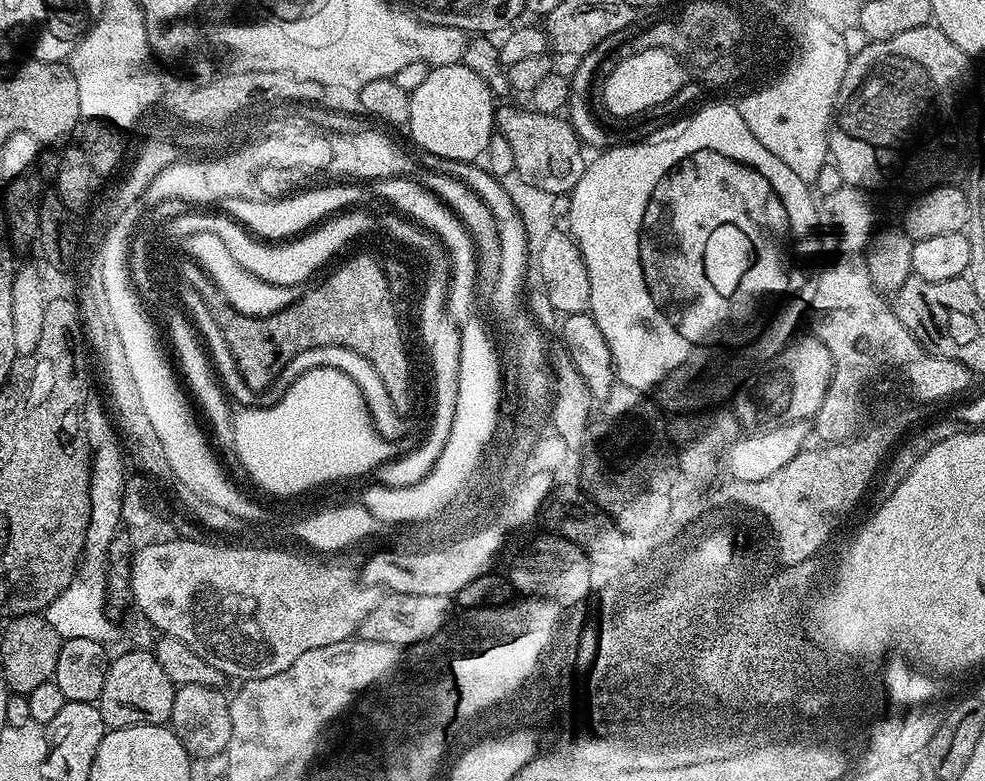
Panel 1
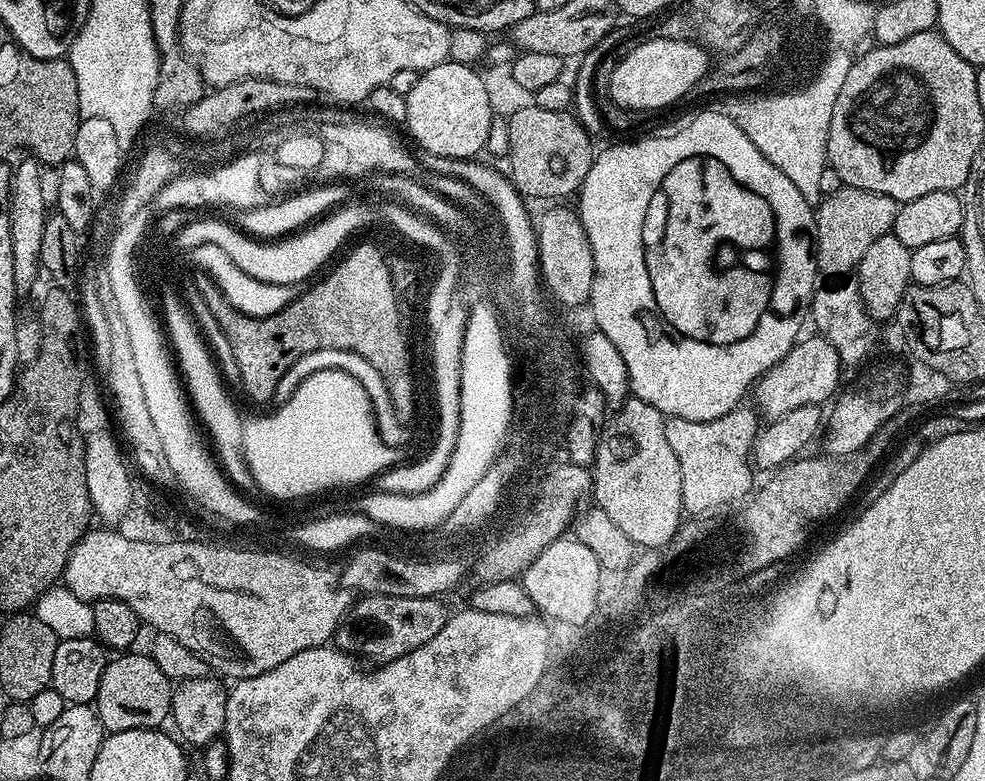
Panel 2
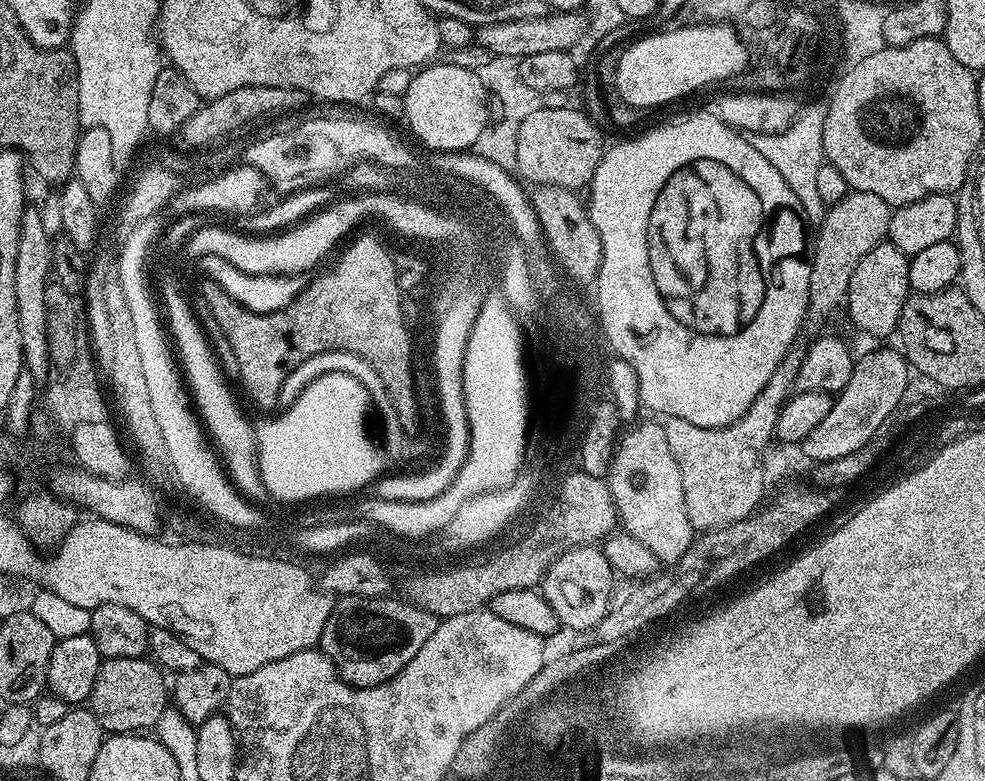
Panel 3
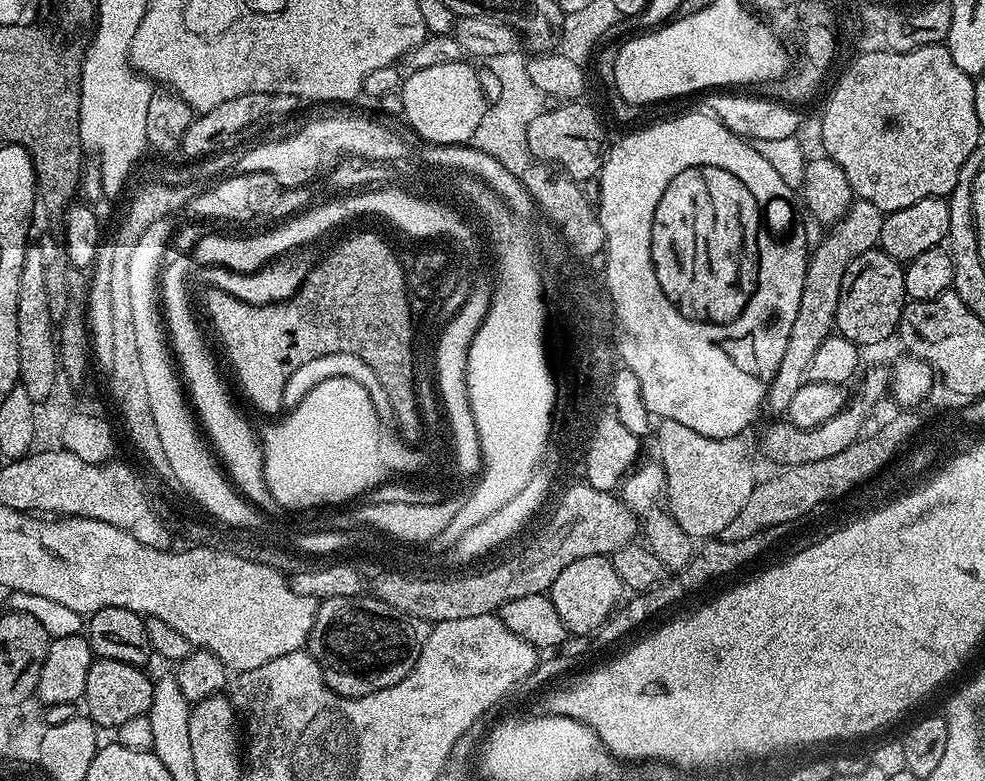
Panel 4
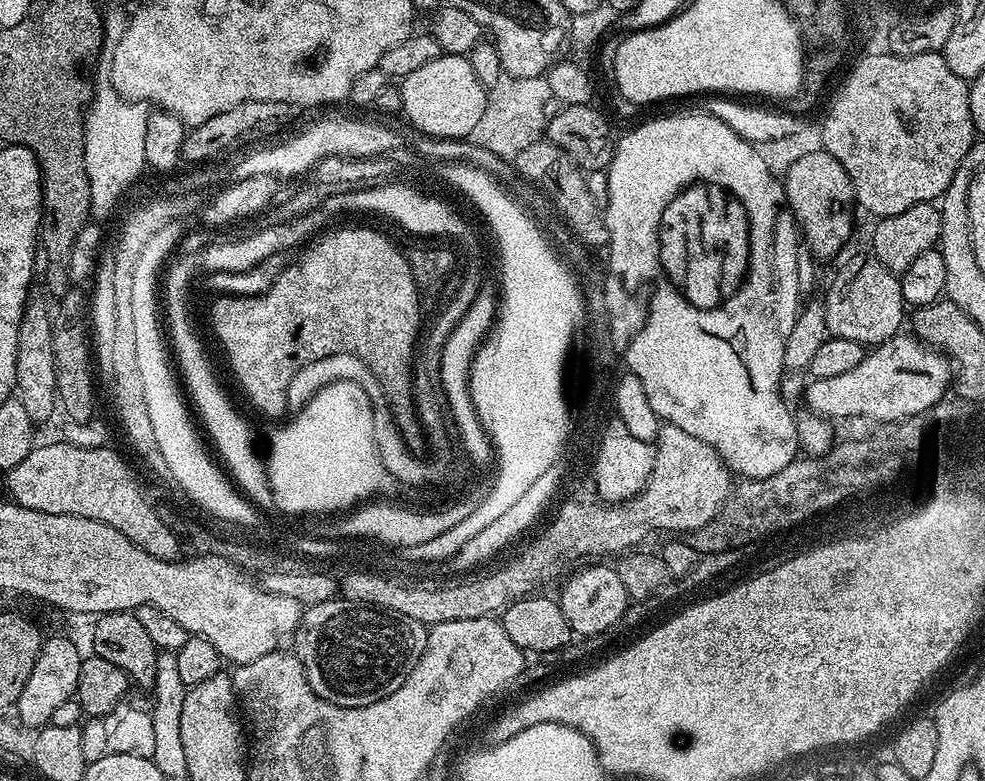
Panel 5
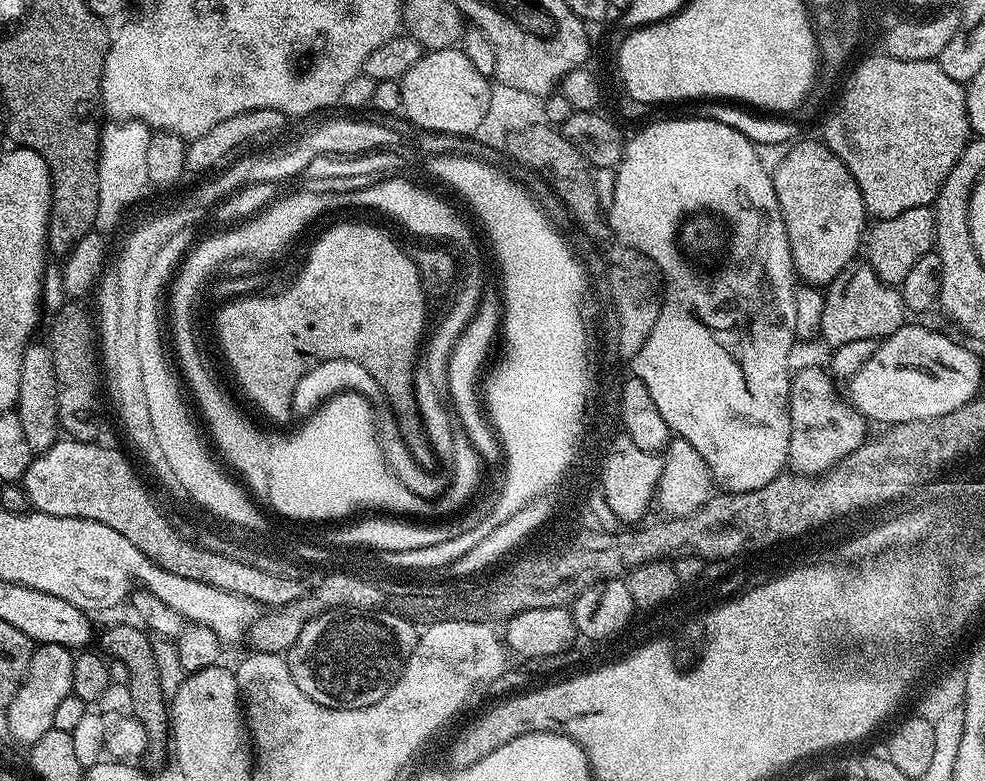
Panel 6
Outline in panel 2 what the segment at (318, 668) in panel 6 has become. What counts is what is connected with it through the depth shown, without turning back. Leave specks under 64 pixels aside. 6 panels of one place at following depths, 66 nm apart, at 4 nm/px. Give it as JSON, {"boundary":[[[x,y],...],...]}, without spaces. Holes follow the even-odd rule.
{"boundary":[[[361,595],[348,609],[347,619],[344,623],[336,627],[335,647],[347,652],[349,656],[363,658],[365,661],[372,660],[368,662],[373,665],[386,665],[391,660],[397,660],[406,654],[410,654],[410,650],[418,650],[418,646],[430,642],[430,638],[434,638],[434,634],[438,634],[438,630],[442,630],[442,626],[446,626],[450,612],[449,609],[444,609],[444,602],[443,599],[431,596]]]}

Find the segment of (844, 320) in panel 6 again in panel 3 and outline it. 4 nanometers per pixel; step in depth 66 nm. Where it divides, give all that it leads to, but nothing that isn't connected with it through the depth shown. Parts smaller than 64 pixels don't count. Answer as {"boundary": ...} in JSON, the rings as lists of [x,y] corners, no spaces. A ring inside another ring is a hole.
{"boundary":[[[890,242],[876,244],[874,250],[870,250],[870,254],[858,262],[846,297],[848,316],[858,331],[868,336],[888,336],[899,329],[902,306],[910,295],[908,262],[909,257]]]}

